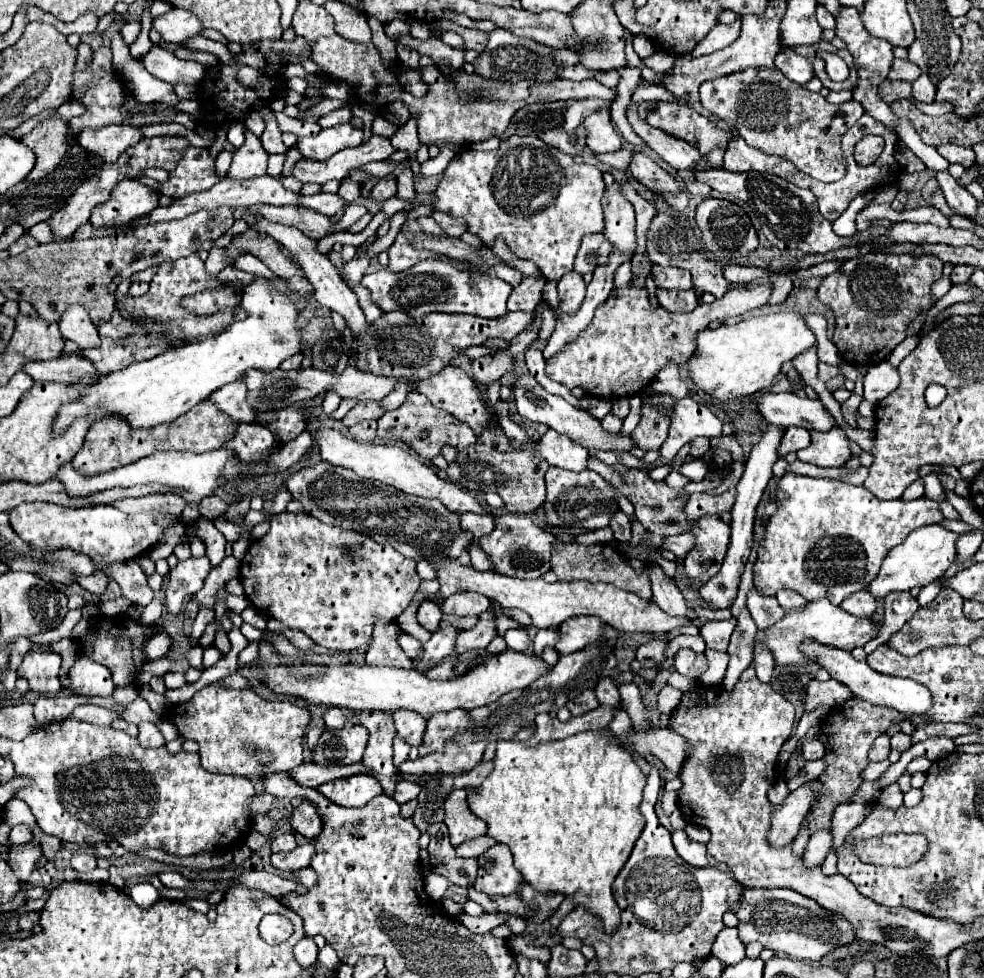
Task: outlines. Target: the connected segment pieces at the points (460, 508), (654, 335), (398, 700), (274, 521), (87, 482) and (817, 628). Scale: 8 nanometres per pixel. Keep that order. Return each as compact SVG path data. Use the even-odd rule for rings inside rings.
M323 428L317 432L317 444L319 444L319 452L321 458L333 466L343 466L353 470L355 474L359 474L365 480L377 480L383 484L389 484L405 494L413 494L413 496L421 496L421 498L429 498L429 500L439 500L441 504L445 504L445 508L449 512L455 514L463 514L463 512L473 512L473 514L491 514L487 512L475 496L471 496L467 490L461 490L457 484L443 480L441 476L437 476L435 470L431 470L429 466L425 466L423 462L419 462L419 458L411 456L407 450L399 448L399 446L387 446L387 444L361 444L353 438L343 436L341 432L333 430L333 428Z
M759 284L749 288L731 288L729 294L713 304L699 304L689 314L673 314L665 308L651 308L649 292L641 286L621 286L605 300L595 312L591 324L561 352L547 360L547 376L567 388L583 388L587 396L617 400L631 398L647 388L657 372L667 362L681 366L695 350L697 332L705 330L713 320L725 320L729 316L741 316L759 306L765 306L771 296L771 286Z
M259 642L259 656L261 656L261 670L263 682L277 694L289 694L305 698L309 704L323 704L323 706L339 706L349 710L411 710L421 714L423 718L431 718L437 712L451 712L455 708L473 710L477 706L485 706L495 702L499 696L507 694L515 688L527 688L537 678L549 674L549 666L543 658L535 654L503 650L501 654L491 656L487 662L473 666L463 676L453 680L429 680L425 674L405 668L389 668L389 666L331 666L327 674L301 678L293 674L291 666L279 664L279 656L275 654L269 642Z
M281 512L271 518L271 530L255 540L243 562L241 582L249 602L263 610L267 618L277 618L289 628L305 632L315 644L337 652L351 652L371 640L373 620L395 620L411 602L419 590L419 576L415 572L415 560L405 558L395 548L377 544L373 538L355 530L343 530L329 526L313 516Z
M219 448L219 450L213 450L213 452L203 452L203 454L193 454L193 452L155 452L153 456L145 458L145 460L139 460L135 464L129 464L129 466L121 466L113 472L105 472L103 476L91 476L91 478L85 478L81 476L71 464L65 464L57 470L57 478L65 484L69 496L89 496L89 494L95 494L95 492L101 492L101 490L107 490L107 488L115 488L115 486L123 486L123 488L129 488L129 486L137 486L137 484L169 484L169 486L175 486L175 488L183 488L179 490L177 494L183 496L189 506L187 506L187 524L193 524L199 516L197 512L197 504L205 498L205 496L211 496L215 492L215 488L223 482L223 476L221 476L221 468L227 464L229 456L233 456L235 452L233 450L225 450L225 448Z
M823 598L817 602L809 602L805 610L787 612L783 620L773 624L773 628L769 628L767 632L759 632L757 638L761 638L761 642L773 652L775 664L805 666L805 664L809 664L809 658L799 650L799 644L807 638L817 640L819 644L827 644L827 646L851 652L853 648L865 646L869 640L873 640L879 634L879 630L881 630L879 622L875 622L871 618L855 618L849 612L845 612L841 606L833 606L827 598Z

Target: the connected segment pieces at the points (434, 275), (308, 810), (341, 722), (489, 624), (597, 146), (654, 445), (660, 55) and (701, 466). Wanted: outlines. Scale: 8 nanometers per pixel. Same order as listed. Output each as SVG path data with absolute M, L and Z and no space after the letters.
M423 260L421 264L409 268L409 272L393 274L387 268L381 268L379 272L365 274L363 286L371 290L373 302L383 312L403 310L409 316L417 318L429 312L457 312L457 314L473 314L481 318L499 318L507 314L507 298L511 294L511 286L503 280L497 280L493 274L481 274L475 276L469 272L457 270L451 262L441 260Z
M303 800L291 814L291 828L307 840L317 838L321 834L321 818L317 814L317 808Z
M339 708L325 710L323 720L325 720L325 726L331 728L331 730L337 730L337 728L345 728L347 726L347 720L345 720L345 716L343 716L343 712Z
M485 612L477 626L471 630L461 630L455 640L455 654L465 654L469 650L483 650L495 638L495 618Z
M601 108L589 114L583 126L587 130L587 146L591 148L591 152L601 154L601 152L615 152L621 148L621 136L611 122L609 110Z
M643 404L643 418L633 430L633 440L641 450L659 450L669 432L669 416L653 406Z
M655 52L649 58L642 60L642 65L653 69L657 73L665 74L675 62L675 56L666 52Z
M703 459L686 462L680 467L680 472L690 479L691 482L702 481L709 470Z

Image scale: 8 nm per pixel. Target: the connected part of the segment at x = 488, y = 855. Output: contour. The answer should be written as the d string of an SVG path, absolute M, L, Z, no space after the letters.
M495 844L483 852L479 860L479 872L473 888L487 896L515 894L523 882L523 876L513 866L513 854L505 844Z

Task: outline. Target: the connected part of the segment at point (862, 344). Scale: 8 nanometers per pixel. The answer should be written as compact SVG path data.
M867 252L865 256L847 260L839 270L829 274L817 294L819 300L829 306L829 310L835 316L835 330L833 330L833 342L841 354L841 358L853 366L873 366L883 362L893 348L905 338L905 332L909 324L921 314L933 308L935 300L931 296L931 284L937 282L943 276L943 262L933 260L933 256L921 256L911 258L905 254L873 254Z

